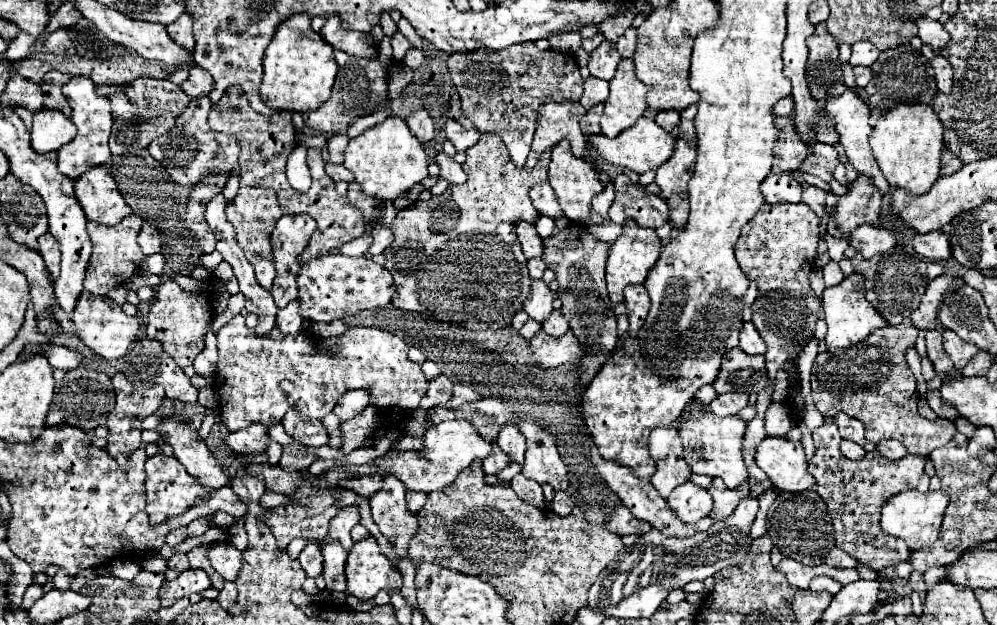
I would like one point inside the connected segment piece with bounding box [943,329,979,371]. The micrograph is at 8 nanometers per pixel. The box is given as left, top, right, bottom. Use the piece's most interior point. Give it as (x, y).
(961, 352)

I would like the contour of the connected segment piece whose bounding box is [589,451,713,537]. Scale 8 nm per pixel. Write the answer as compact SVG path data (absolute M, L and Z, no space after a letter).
M591 451L589 457L591 457L593 465L597 467L599 475L601 475L601 477L607 481L607 485L611 487L611 491L621 499L621 503L623 503L637 519L643 519L643 521L647 521L649 525L655 523L655 527L657 527L663 535L667 535L667 537L691 537L691 535L695 535L695 533L699 533L699 531L703 531L703 529L709 529L709 527L713 525L713 519L711 519L711 517L705 517L705 519L701 519L699 523L693 523L693 525L691 525L691 523L677 521L677 517L671 513L667 501L663 501L663 497L657 493L657 489L653 489L653 485L651 485L649 479L637 479L629 467L617 465L615 461L605 461L599 453L593 453L593 451Z

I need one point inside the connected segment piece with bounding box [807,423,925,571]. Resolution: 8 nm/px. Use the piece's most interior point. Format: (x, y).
(853, 490)

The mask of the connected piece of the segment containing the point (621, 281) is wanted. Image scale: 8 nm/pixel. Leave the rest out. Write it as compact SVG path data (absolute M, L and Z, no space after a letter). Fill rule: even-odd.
M627 221L623 225L621 237L611 245L609 259L607 259L607 291L609 291L609 299L613 303L621 303L623 289L627 285L643 283L649 269L653 269L653 265L657 263L659 253L661 253L661 239L657 237L655 229L643 229L635 221Z

